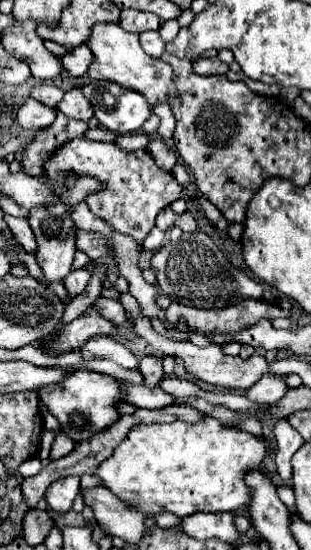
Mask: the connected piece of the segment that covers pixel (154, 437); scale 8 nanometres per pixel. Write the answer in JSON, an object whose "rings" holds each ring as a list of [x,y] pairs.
{"rings":[[[205,417],[201,423],[189,425],[183,421],[163,425],[137,425],[111,457],[99,469],[103,485],[119,499],[133,503],[139,511],[151,515],[171,511],[185,517],[197,511],[229,511],[235,513],[249,505],[253,489],[247,487],[247,471],[255,471],[273,453],[265,437],[255,437],[247,431],[221,425],[219,419]]]}

